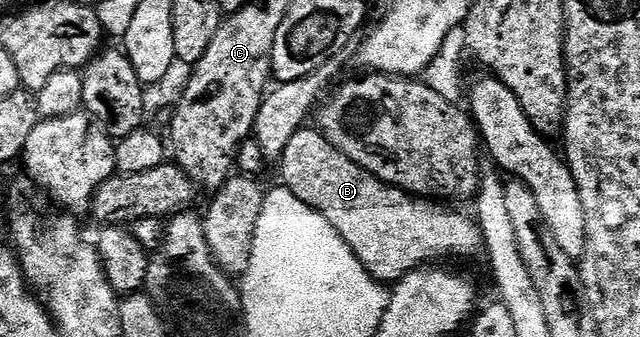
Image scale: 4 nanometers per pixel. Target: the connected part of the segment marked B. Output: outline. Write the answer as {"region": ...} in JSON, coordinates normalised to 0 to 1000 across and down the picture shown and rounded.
{"region":[[[494,377],[467,383],[447,424],[434,469],[442,558],[452,561],[472,602],[497,626],[534,697],[534,709],[553,745],[558,769],[569,783],[572,804],[584,831],[595,840],[617,840],[636,810],[681,780],[686,763],[738,763],[752,748],[756,700],[748,665],[736,641],[717,632],[713,620],[698,620],[694,608],[680,608],[675,591],[663,579],[645,579],[634,561],[622,561],[591,531],[578,507],[559,496],[525,430],[517,430],[506,398]]]}

